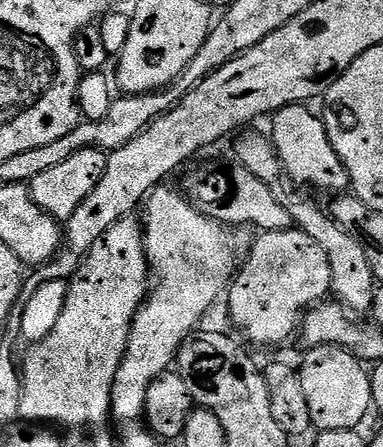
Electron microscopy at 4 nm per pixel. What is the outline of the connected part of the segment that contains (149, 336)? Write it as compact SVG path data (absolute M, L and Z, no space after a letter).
M161 186L153 188L143 205L142 227L144 230L144 253L148 256L150 276L154 283L150 295L136 311L128 349L118 366L118 374L112 387L112 416L136 416L145 411L148 388L153 380L163 376L177 363L180 348L185 340L201 327L200 319L216 304L216 299L227 293L237 271L238 256L232 249L229 229L205 212L200 211L183 191Z

